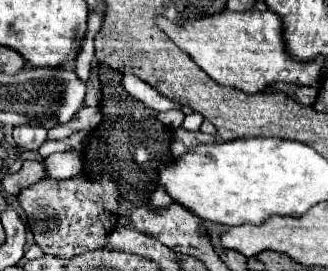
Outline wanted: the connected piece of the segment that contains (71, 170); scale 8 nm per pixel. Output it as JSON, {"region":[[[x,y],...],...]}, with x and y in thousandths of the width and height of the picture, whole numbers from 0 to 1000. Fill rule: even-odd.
{"region":[[[207,557],[207,565],[165,565],[146,587],[134,587],[146,653],[165,661],[213,661],[250,638],[250,572],[244,557]]]}

